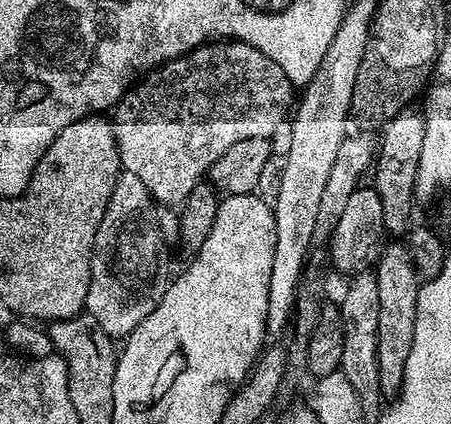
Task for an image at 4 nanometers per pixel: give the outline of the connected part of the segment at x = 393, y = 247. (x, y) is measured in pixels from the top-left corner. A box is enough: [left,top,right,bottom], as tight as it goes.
[375,240,421,400]

